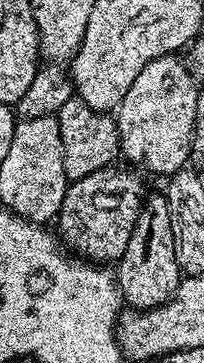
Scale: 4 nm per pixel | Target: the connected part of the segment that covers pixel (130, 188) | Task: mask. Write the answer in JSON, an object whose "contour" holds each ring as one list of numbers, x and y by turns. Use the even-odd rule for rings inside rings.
{"contour":[[117,168,91,171,91,175,83,175,83,179,70,181,69,190,63,195,59,214,60,236,76,256,90,263,120,261,123,251,127,251,127,242,131,239,131,231,135,229,141,210,141,202,147,193,136,168]]}

